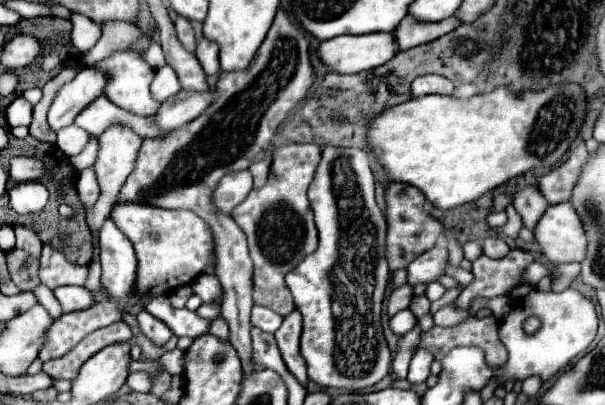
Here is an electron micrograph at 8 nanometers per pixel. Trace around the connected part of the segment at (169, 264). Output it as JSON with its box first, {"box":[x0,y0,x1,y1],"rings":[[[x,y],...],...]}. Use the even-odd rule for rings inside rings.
{"box":[111,202,215,306],"rings":[[[119,202],[111,210],[115,224],[133,242],[137,254],[137,278],[135,294],[139,294],[141,306],[161,294],[171,294],[175,288],[191,284],[211,264],[215,254],[215,240],[211,228],[191,210],[165,210],[157,206],[145,206],[137,202]],[[167,280],[167,290],[151,290]]]}

